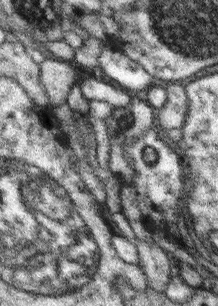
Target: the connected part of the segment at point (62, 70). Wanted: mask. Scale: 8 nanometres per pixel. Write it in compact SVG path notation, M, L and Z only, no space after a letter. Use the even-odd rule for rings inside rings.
M44 59L41 64L41 80L45 85L46 91L50 96L51 103L48 106L49 109L52 109L52 105L62 105L62 103L67 103L68 96L70 95L71 89L76 83L76 68L73 65L70 65L69 61L57 61L54 59Z

